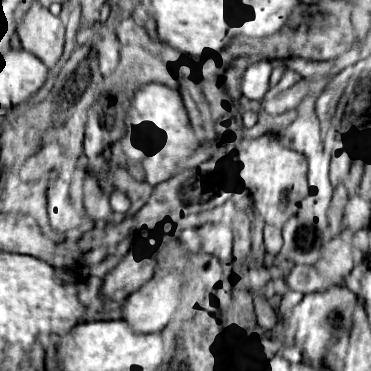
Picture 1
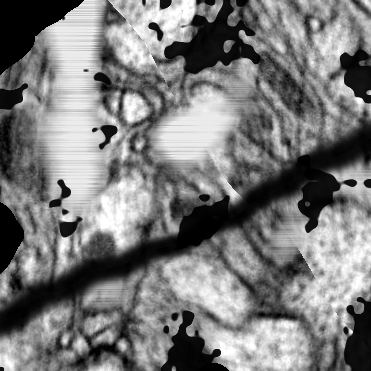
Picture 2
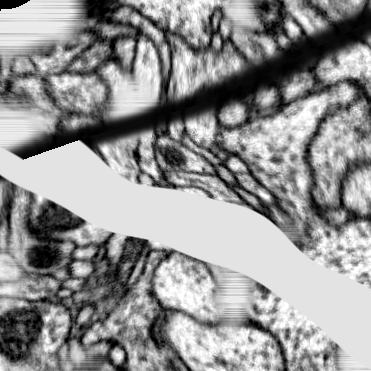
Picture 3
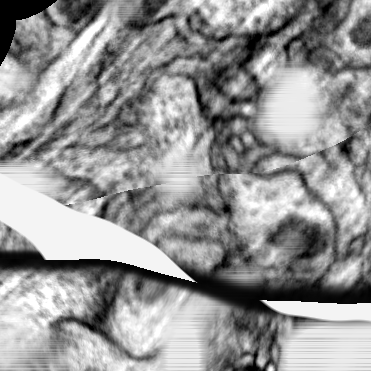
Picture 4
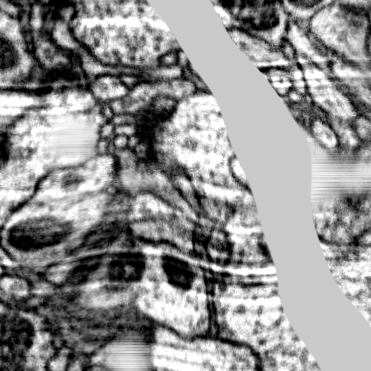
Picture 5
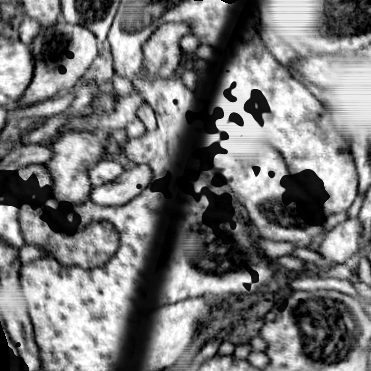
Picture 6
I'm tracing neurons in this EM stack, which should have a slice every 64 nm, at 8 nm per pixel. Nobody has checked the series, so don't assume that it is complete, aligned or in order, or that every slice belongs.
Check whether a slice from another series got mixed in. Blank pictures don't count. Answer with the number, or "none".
none

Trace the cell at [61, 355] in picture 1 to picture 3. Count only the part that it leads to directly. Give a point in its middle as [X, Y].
[239, 358]

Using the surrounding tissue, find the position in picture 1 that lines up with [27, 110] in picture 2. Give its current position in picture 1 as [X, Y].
[366, 71]

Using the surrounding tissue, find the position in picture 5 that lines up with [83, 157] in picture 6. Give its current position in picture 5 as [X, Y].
[343, 128]

